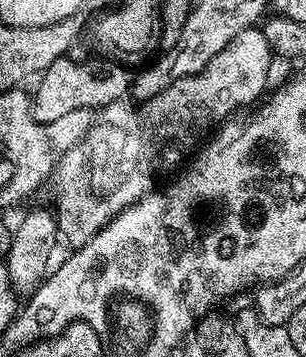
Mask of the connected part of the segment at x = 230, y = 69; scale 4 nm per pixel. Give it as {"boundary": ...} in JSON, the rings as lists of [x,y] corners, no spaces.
{"boundary":[[[257,26],[249,27],[236,33],[236,37],[232,37],[232,41],[228,41],[228,45],[224,45],[224,49],[220,49],[220,53],[216,53],[216,57],[212,57],[212,61],[208,61],[208,65],[200,73],[168,85],[168,89],[164,89],[156,97],[145,100],[141,105],[118,99],[115,103],[101,108],[88,133],[76,145],[72,145],[72,149],[68,149],[68,153],[64,153],[64,157],[60,157],[60,161],[54,167],[52,210],[55,219],[58,220],[59,236],[71,248],[83,247],[121,211],[134,203],[139,203],[143,197],[155,190],[154,178],[157,175],[162,175],[173,167],[181,168],[194,152],[203,146],[204,140],[211,134],[215,125],[221,125],[235,113],[257,104],[266,91],[264,76],[268,74],[271,54],[268,41],[261,29]]]}

